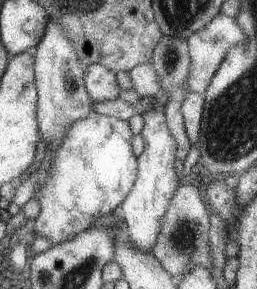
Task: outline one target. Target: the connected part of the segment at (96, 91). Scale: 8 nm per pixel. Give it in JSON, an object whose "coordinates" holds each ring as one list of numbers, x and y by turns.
{"coordinates":[[97,63,83,67,83,86,93,103,114,99,119,94,115,75,108,68]]}

